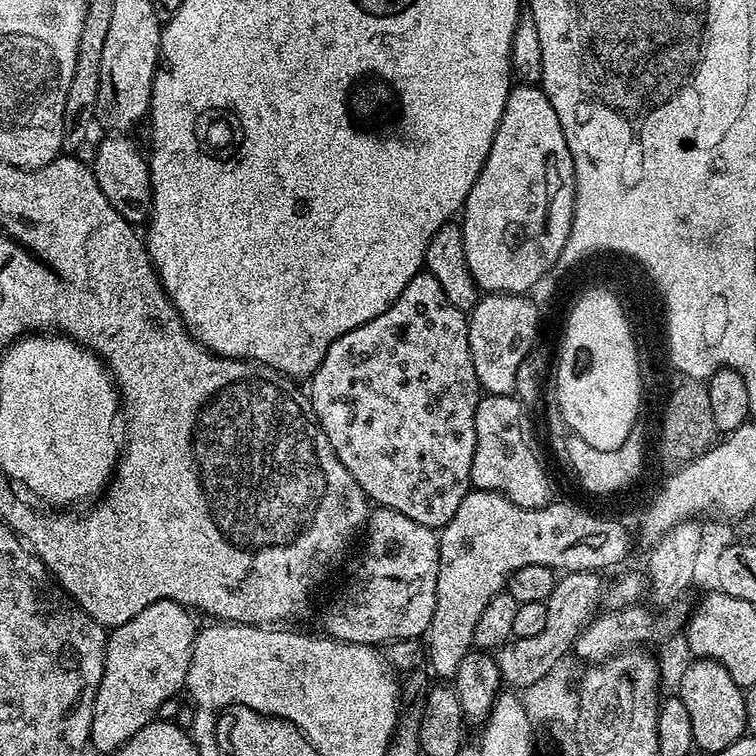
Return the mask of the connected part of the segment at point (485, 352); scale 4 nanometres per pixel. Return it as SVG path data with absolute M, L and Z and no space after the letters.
M498 292L481 295L468 316L470 354L474 374L478 374L481 389L489 396L511 396L516 392L514 377L520 357L532 339L536 313L524 300L509 299Z

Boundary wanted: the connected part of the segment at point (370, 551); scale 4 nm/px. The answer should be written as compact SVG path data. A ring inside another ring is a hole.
M376 506L368 513L368 522L362 529L362 540L363 536L364 549L361 550L360 561L348 580L348 589L338 593L325 606L324 613L320 616L321 622L324 623L323 631L335 640L373 646L387 646L393 640L414 640L423 637L434 618L440 557L437 533L414 522L414 518L406 518L406 514L398 514L398 510Z

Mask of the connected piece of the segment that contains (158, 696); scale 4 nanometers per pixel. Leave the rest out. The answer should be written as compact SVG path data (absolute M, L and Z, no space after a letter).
M159 600L142 614L134 614L130 622L119 624L117 628L108 632L108 645L106 646L106 662L102 670L102 682L98 686L98 694L92 711L91 747L100 752L115 753L126 741L142 726L151 724L157 719L160 707L167 700L177 695L179 688L185 687L188 671L190 670L190 658L192 647L196 641L198 624L192 621L193 613L173 600Z

